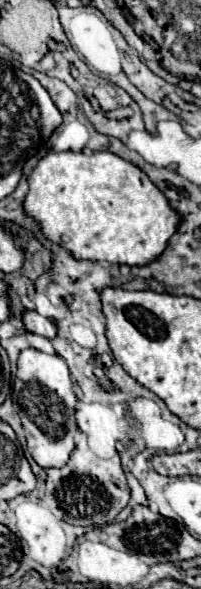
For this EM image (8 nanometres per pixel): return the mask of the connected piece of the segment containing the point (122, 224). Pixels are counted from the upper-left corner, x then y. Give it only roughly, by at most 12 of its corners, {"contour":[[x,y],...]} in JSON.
{"contour":[[47,152],[23,200],[77,260],[143,266],[177,212],[111,152]]}

